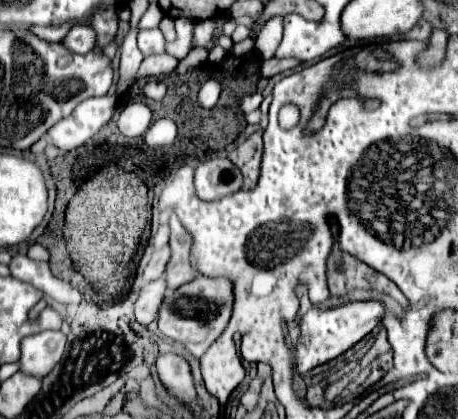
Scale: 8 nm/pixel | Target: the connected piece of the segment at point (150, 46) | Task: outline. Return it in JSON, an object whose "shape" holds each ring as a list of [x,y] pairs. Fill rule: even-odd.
{"shape":[[[159,28],[153,30],[141,30],[137,36],[139,42],[139,50],[143,52],[143,56],[151,56],[151,54],[163,54],[165,48],[165,38],[161,34]]]}

